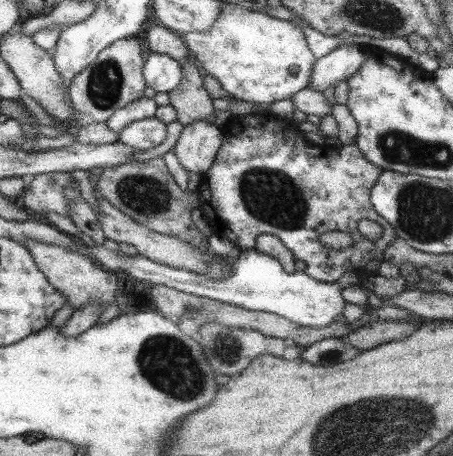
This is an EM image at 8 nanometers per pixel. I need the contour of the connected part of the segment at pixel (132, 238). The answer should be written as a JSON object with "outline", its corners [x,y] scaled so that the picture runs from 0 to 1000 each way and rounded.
{"outline":[[[208,408],[203,410],[203,421],[214,443],[214,450],[208,452],[208,461],[216,463],[216,485],[221,485],[225,493],[225,509],[234,526],[274,531],[300,544],[305,559],[327,566],[333,572],[382,588],[408,590],[435,603],[450,601],[466,612],[492,612],[512,601],[512,592],[490,590],[490,586],[464,564],[464,550],[433,546],[428,537],[419,537],[419,533],[411,533],[411,529],[402,529],[393,524],[393,520],[349,513],[300,489],[296,480],[269,469],[263,461],[256,461],[256,456],[216,425]]]}

